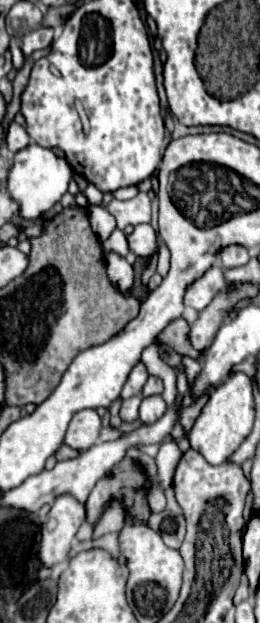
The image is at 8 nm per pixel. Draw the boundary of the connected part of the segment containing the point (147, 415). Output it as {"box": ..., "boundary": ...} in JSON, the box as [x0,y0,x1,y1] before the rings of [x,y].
{"box":[140,396,166,424],"boundary":[[[148,396],[148,398],[142,398],[142,404],[140,404],[140,420],[144,424],[152,424],[156,422],[162,414],[166,412],[166,402],[162,400],[162,396]]]}

